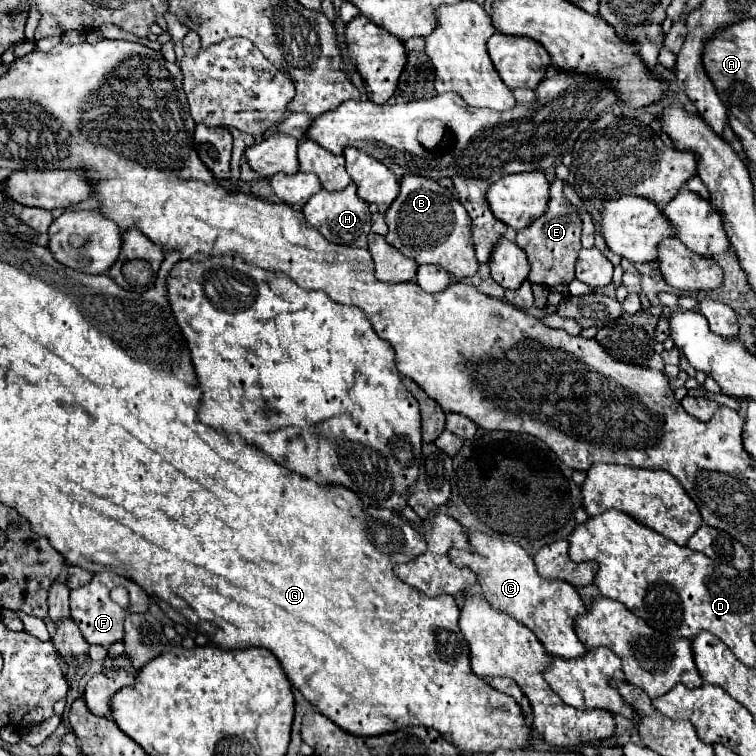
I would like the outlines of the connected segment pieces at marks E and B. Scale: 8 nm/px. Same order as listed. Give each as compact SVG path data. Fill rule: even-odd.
M556 179L550 185L550 203L548 211L536 219L530 227L518 231L516 243L522 247L528 255L530 261L530 283L546 285L546 287L556 287L560 283L568 285L574 279L574 263L580 253L580 233L582 233L582 219L576 211L576 207L564 197L564 181Z
M404 175L400 181L400 195L386 211L386 223L390 231L384 239L418 265L440 265L456 279L468 279L478 273L480 263L474 253L470 217L456 195L436 181L420 175Z

